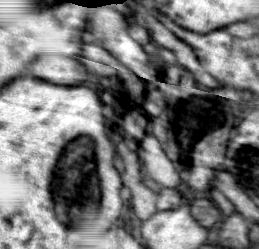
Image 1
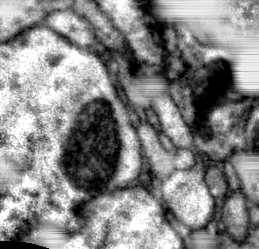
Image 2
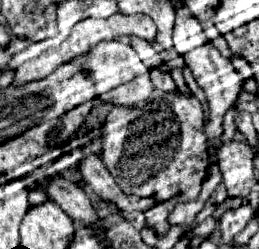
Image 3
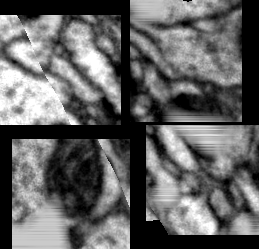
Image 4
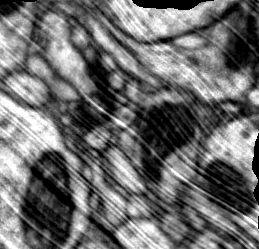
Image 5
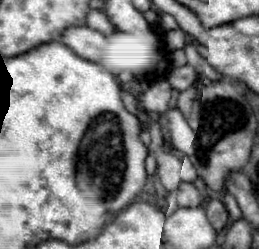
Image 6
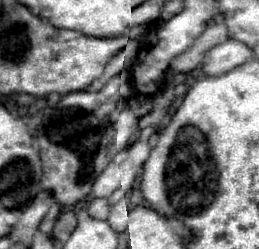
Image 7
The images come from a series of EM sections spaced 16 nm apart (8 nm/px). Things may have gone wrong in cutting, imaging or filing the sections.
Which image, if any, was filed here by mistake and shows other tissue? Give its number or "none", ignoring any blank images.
3

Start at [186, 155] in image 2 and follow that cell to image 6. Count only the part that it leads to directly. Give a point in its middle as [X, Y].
[187, 197]

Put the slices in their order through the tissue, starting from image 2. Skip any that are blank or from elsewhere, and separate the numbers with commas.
2, 7, 4, 1, 5, 6

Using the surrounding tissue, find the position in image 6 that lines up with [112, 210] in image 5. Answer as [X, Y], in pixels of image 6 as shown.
[168, 174]

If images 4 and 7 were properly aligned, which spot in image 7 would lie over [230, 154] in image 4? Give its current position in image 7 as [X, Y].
[59, 176]

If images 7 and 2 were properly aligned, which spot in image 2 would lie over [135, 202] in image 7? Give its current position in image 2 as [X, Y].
[144, 184]

